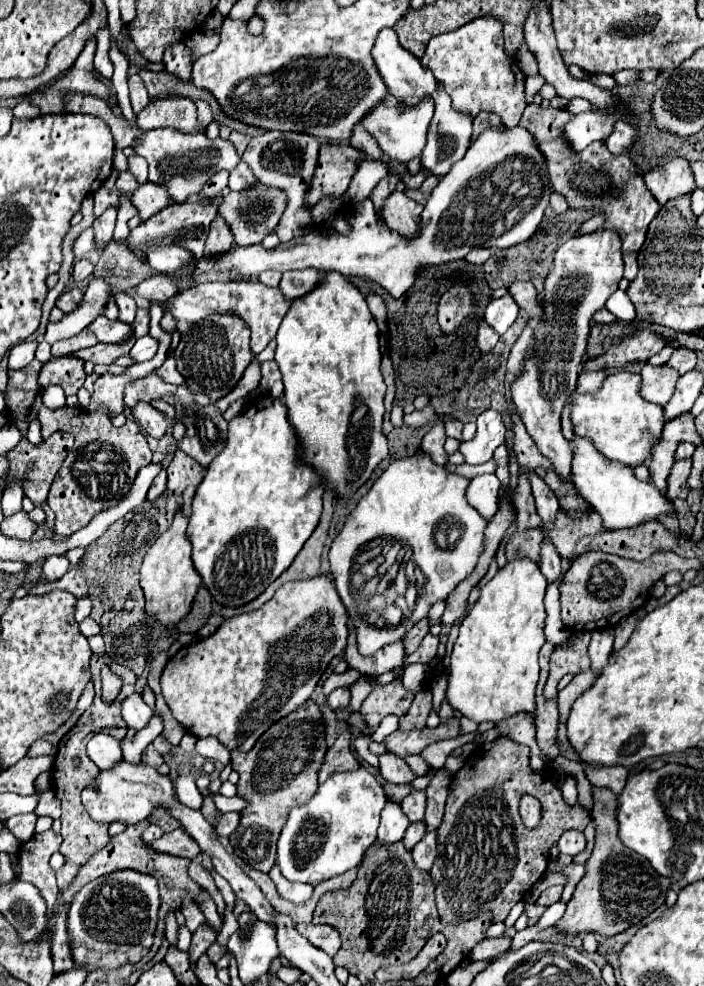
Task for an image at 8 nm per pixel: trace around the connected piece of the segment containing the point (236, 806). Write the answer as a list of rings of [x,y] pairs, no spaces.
[[[220,794],[214,796],[214,804],[216,804],[218,812],[240,812],[246,806],[246,802],[238,796],[226,798],[226,796],[220,796]]]

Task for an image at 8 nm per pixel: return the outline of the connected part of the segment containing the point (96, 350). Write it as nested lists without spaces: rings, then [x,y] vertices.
[[[96,344],[92,348],[86,350],[78,350],[72,352],[72,356],[84,360],[84,362],[92,362],[92,364],[112,364],[116,358],[126,356],[130,352],[130,344],[128,346],[108,346],[108,344]]]

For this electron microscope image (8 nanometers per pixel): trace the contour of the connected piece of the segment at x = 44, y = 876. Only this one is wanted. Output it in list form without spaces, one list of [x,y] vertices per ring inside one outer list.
[[[46,830],[42,834],[34,834],[28,842],[20,846],[20,880],[32,882],[40,892],[42,898],[48,902],[48,918],[52,920],[52,906],[58,896],[58,886],[56,886],[56,876],[54,870],[50,868],[48,860],[54,852],[60,848],[60,834],[54,834],[52,830]]]

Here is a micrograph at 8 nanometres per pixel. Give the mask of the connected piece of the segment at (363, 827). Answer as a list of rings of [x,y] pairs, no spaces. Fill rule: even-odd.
[[[364,766],[358,770],[346,770],[346,772],[334,772],[326,782],[318,784],[316,794],[302,806],[296,806],[290,810],[288,820],[280,832],[278,838],[278,858],[276,864],[282,872],[284,878],[288,878],[290,882],[306,882],[306,884],[320,884],[332,876],[338,876],[350,868],[356,868],[362,862],[364,852],[368,850],[368,846],[376,840],[376,828],[380,822],[380,812],[386,806],[386,796],[384,790],[380,786],[380,782],[376,780],[376,776],[372,772],[368,772]],[[318,830],[328,830],[326,834],[318,834],[316,838],[310,836],[308,840],[300,840],[300,836],[304,832],[318,832]]]

